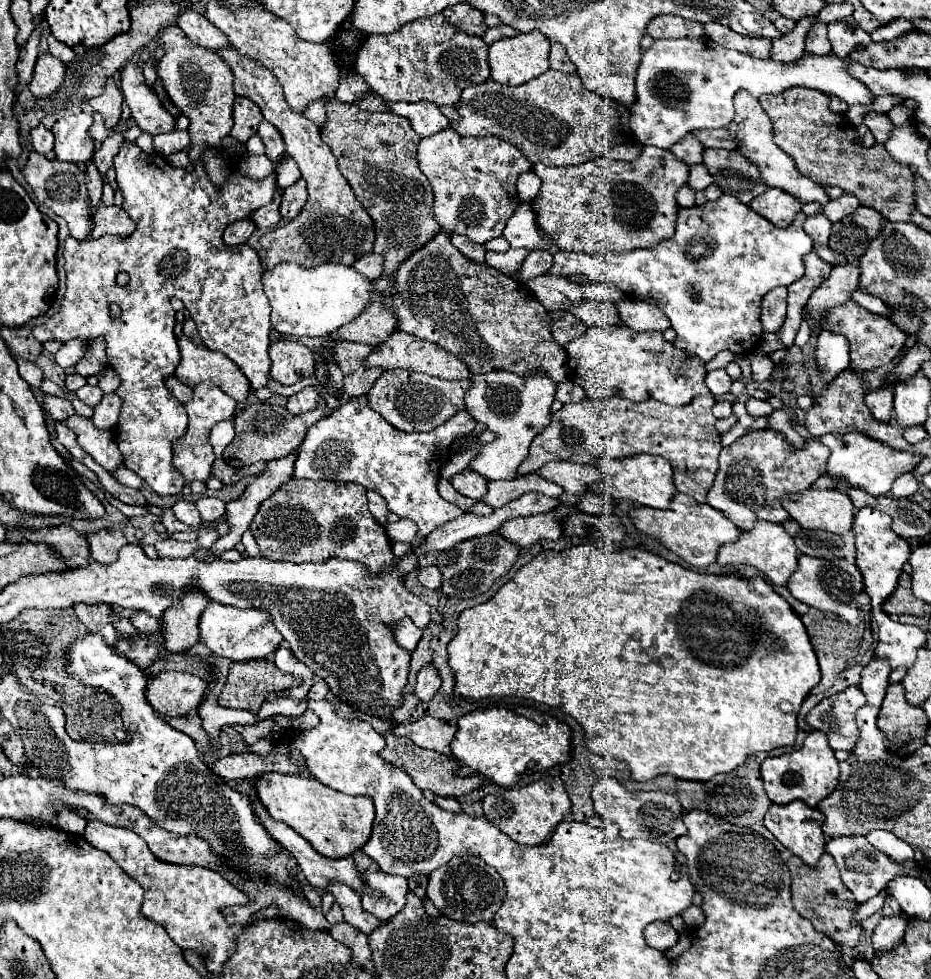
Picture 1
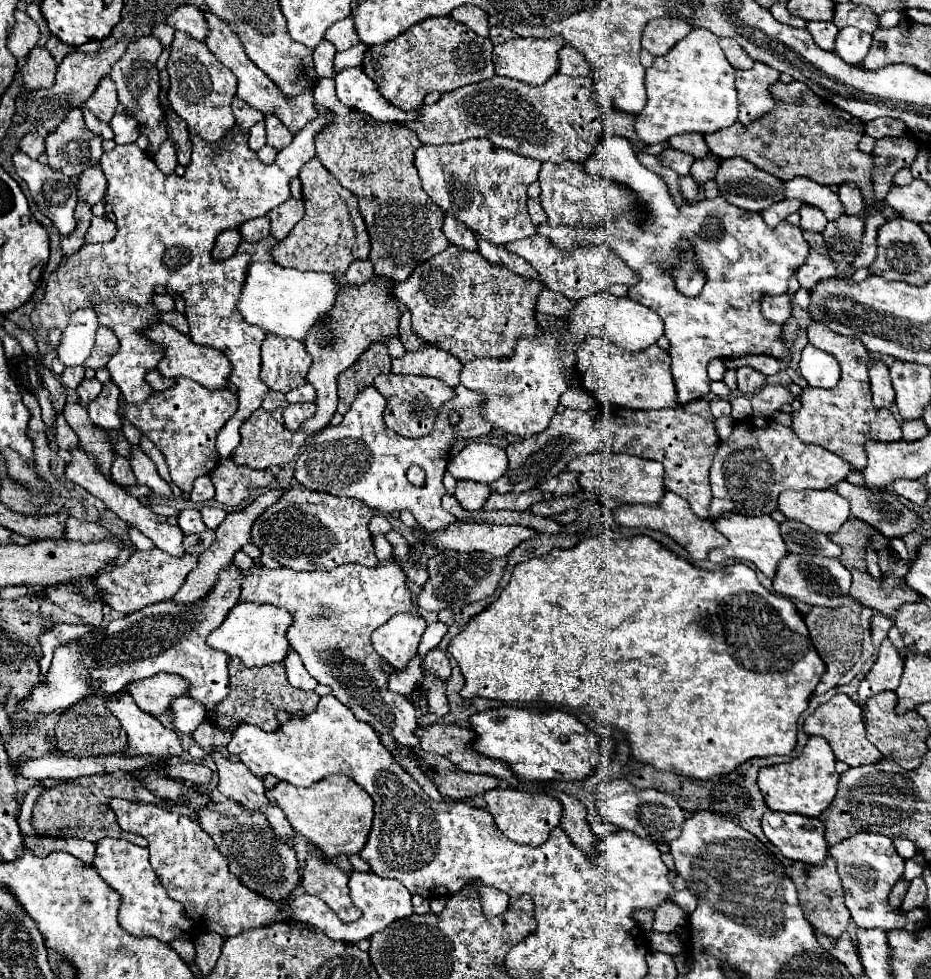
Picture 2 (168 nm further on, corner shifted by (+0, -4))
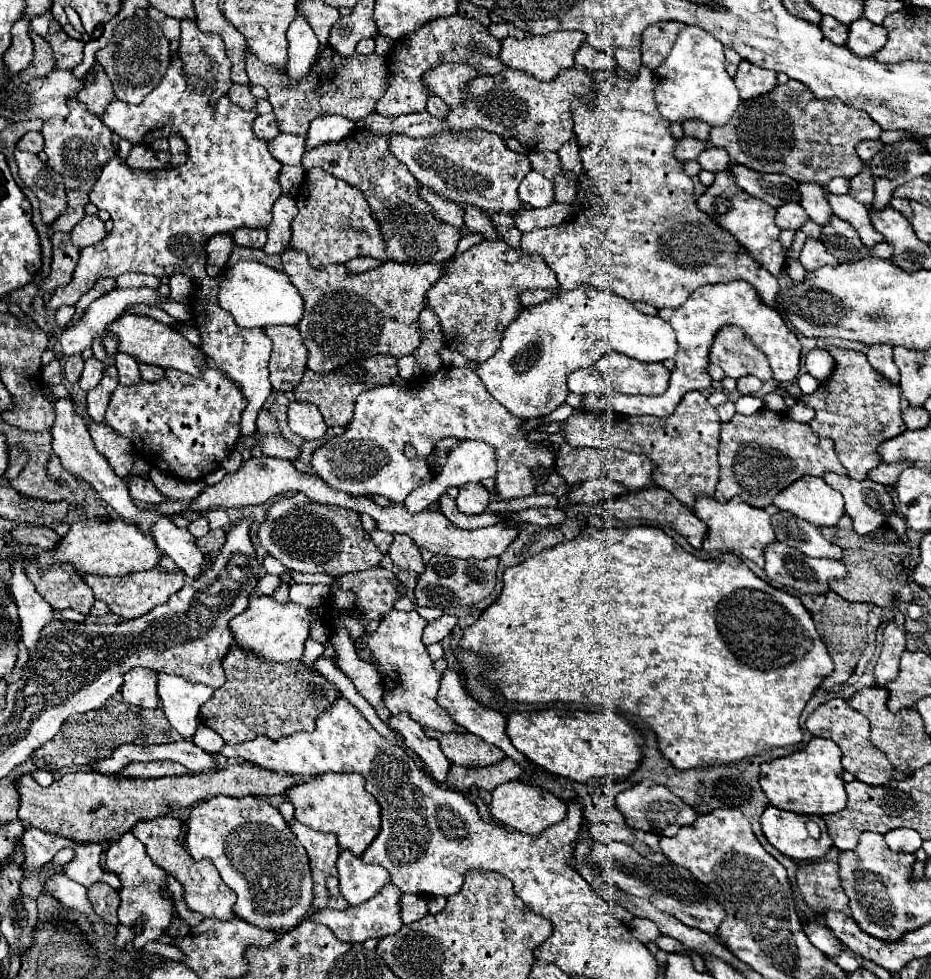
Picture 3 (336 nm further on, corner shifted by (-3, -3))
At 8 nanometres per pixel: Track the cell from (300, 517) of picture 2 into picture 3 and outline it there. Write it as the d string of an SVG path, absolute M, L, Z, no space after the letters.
M303 494L283 496L269 508L267 520L259 528L259 542L273 558L293 572L341 576L375 568L383 560L383 552L373 544L369 532L363 530L357 512L309 502Z

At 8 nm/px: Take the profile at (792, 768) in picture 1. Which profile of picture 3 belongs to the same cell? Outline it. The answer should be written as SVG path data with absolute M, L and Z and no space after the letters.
M811 738L805 750L763 762L759 782L775 808L801 812L807 816L825 816L843 810L847 804L847 792L843 788L845 782L841 774L841 748L833 740Z

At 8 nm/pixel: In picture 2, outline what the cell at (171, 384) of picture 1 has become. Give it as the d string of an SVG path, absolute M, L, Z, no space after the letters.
M150 371L150 373L146 375L146 381L148 381L148 385L150 385L154 391L166 391L166 389L170 389L170 387L176 385L174 379L166 379L166 377L160 375L158 371Z

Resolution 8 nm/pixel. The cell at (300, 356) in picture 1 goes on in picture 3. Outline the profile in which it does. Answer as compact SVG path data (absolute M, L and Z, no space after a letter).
M267 326L265 334L273 342L269 360L269 380L279 392L293 390L305 372L307 348L295 326Z

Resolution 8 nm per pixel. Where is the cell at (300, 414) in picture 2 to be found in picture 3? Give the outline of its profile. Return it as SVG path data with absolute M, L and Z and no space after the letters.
M303 402L289 404L289 428L305 440L319 440L327 434L327 424L317 406Z

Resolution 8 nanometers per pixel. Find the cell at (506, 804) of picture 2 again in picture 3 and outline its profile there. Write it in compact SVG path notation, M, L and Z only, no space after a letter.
M511 780L511 782L505 782L501 786L497 786L493 790L493 800L491 800L491 816L509 826L509 828L515 828L519 832L525 832L529 836L537 836L541 834L545 828L561 822L565 816L567 816L567 804L557 798L555 794L535 786L535 784L525 784L521 780Z

